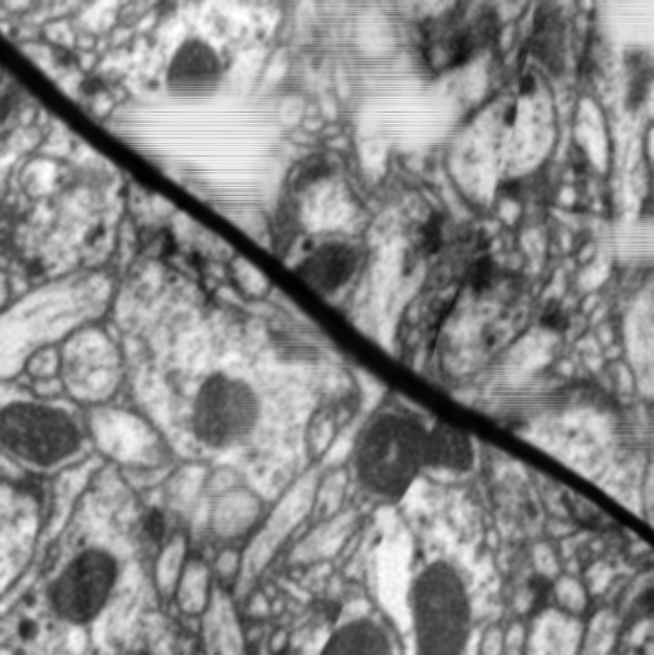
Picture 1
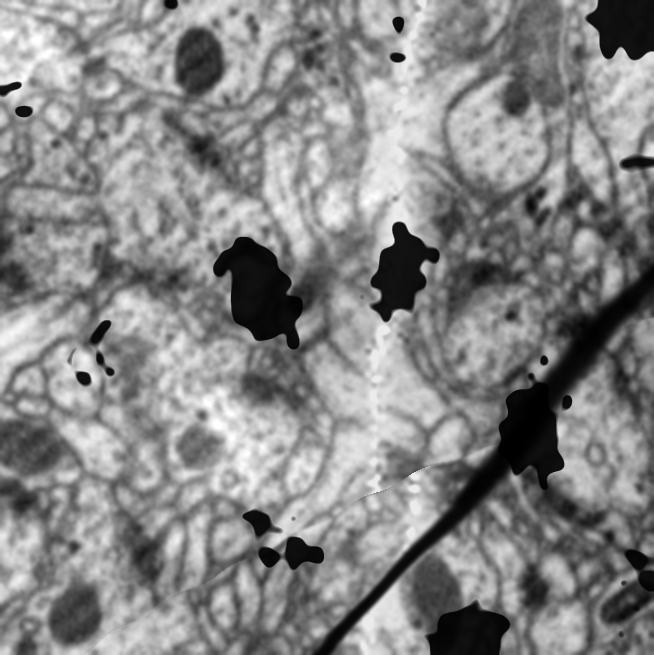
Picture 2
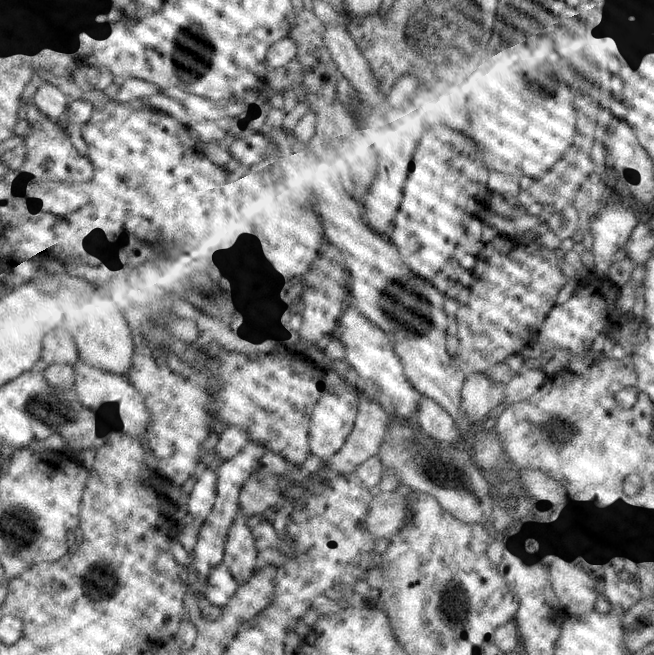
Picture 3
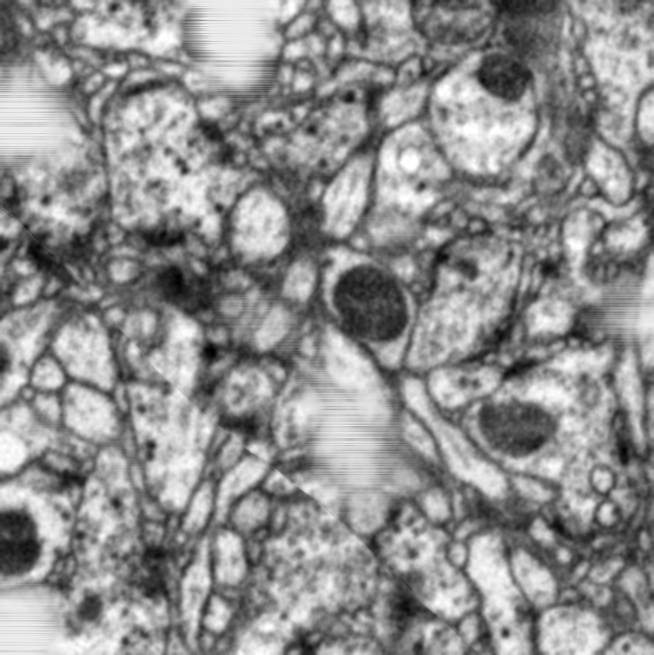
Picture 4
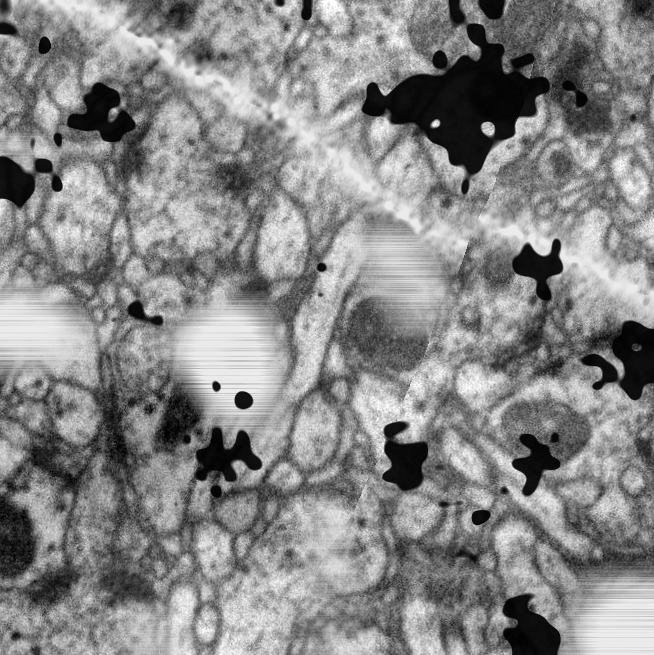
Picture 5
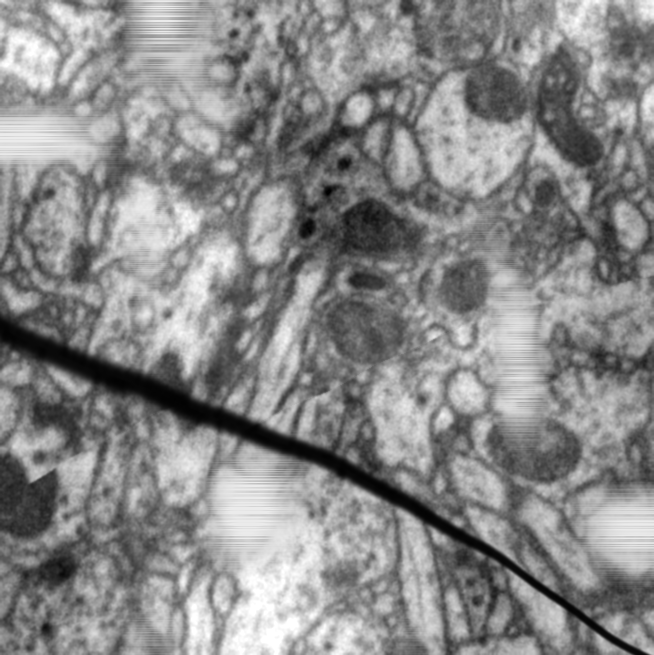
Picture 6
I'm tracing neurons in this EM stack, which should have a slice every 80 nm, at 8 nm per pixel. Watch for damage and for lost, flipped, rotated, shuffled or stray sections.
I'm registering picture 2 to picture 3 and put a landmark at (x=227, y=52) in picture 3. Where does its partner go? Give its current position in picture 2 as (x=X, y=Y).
(x=235, y=62)

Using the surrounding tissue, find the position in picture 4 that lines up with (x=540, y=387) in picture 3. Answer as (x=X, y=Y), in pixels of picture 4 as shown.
(x=505, y=384)

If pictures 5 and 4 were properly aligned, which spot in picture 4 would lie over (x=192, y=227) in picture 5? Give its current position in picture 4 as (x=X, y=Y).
(x=176, y=196)

